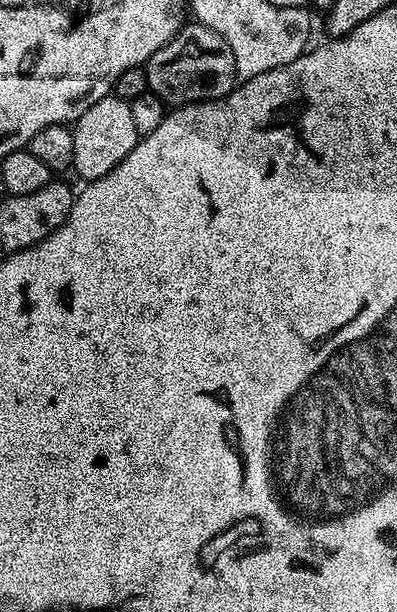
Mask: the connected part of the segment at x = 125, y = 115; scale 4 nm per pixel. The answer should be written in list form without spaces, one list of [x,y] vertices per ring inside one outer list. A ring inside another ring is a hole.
[[[109,95],[98,99],[90,111],[86,111],[71,126],[74,135],[74,163],[72,169],[87,183],[94,179],[102,179],[102,175],[110,175],[130,151],[134,151],[136,142],[140,140],[138,131],[134,131],[134,114],[130,112],[128,102],[122,98]]]

